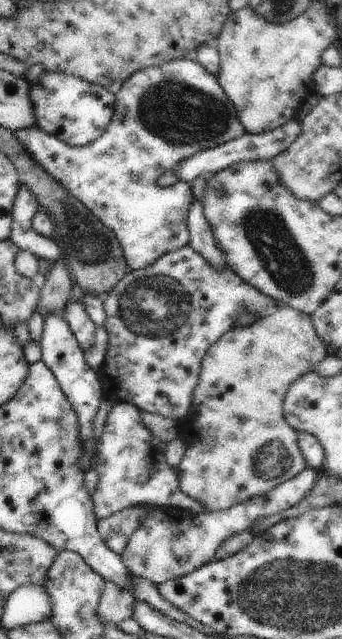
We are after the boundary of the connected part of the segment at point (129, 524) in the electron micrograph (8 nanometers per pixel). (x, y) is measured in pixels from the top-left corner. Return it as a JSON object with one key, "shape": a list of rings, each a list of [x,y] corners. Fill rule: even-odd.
{"shape":[[[144,505],[125,508],[98,523],[98,532],[103,543],[110,550],[121,555],[127,547],[129,538],[145,521],[150,509]]]}

